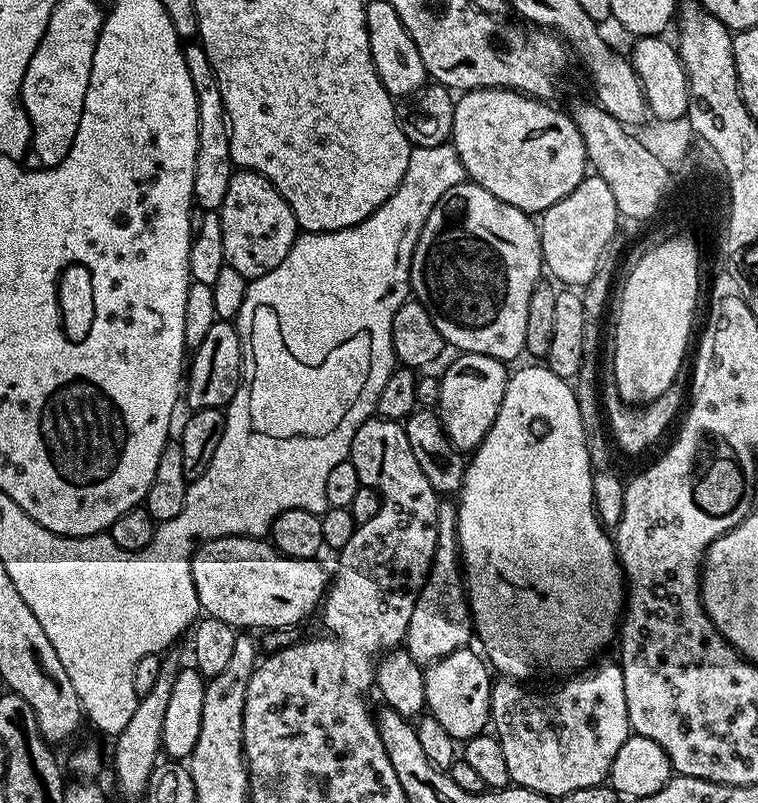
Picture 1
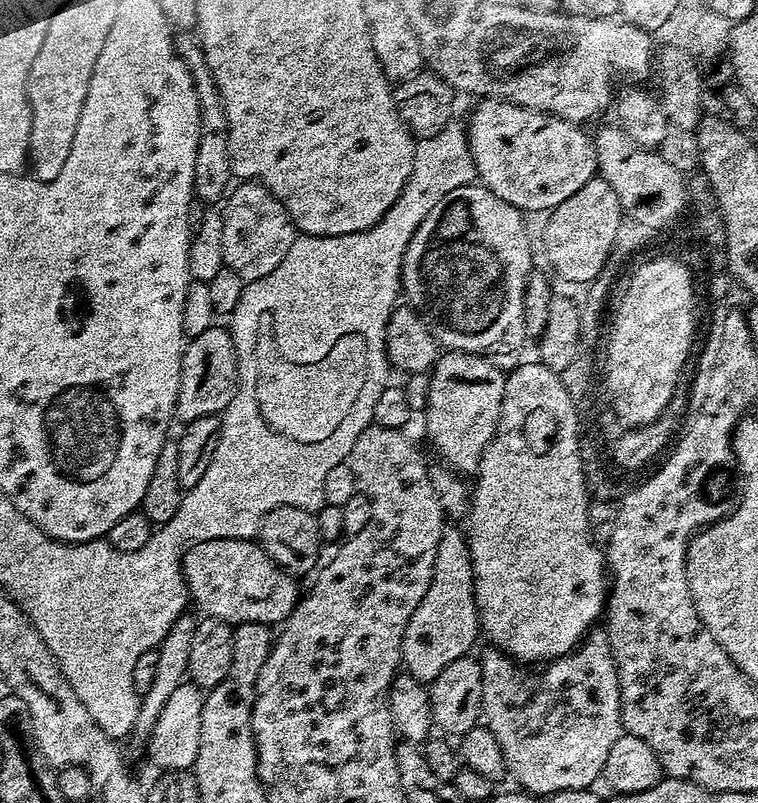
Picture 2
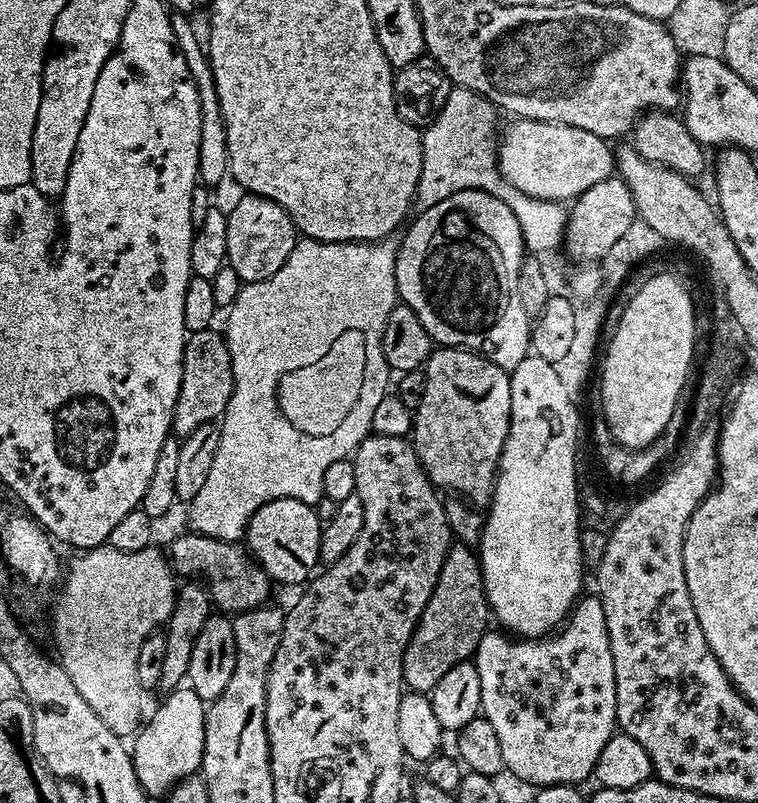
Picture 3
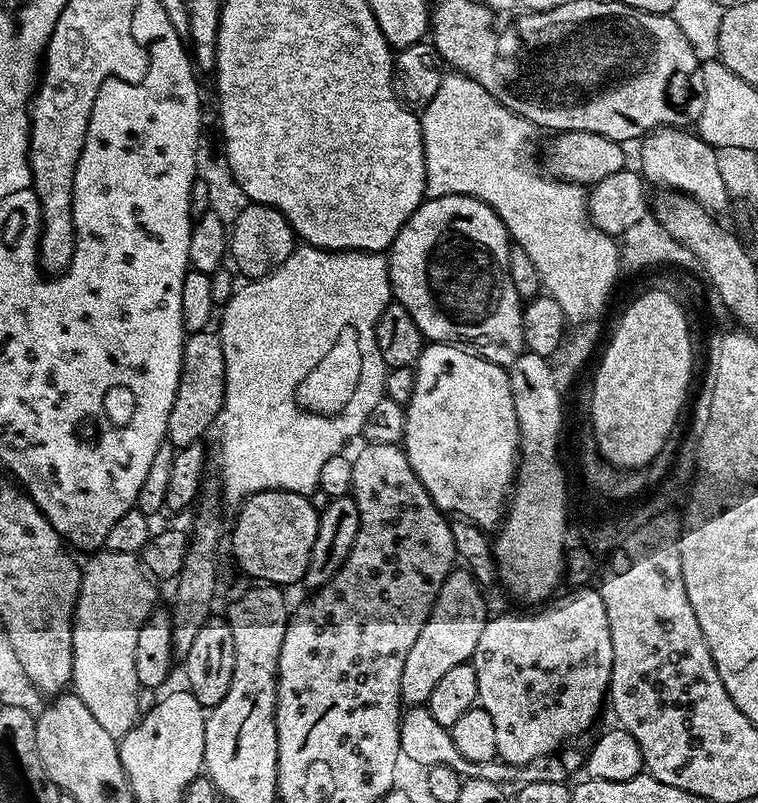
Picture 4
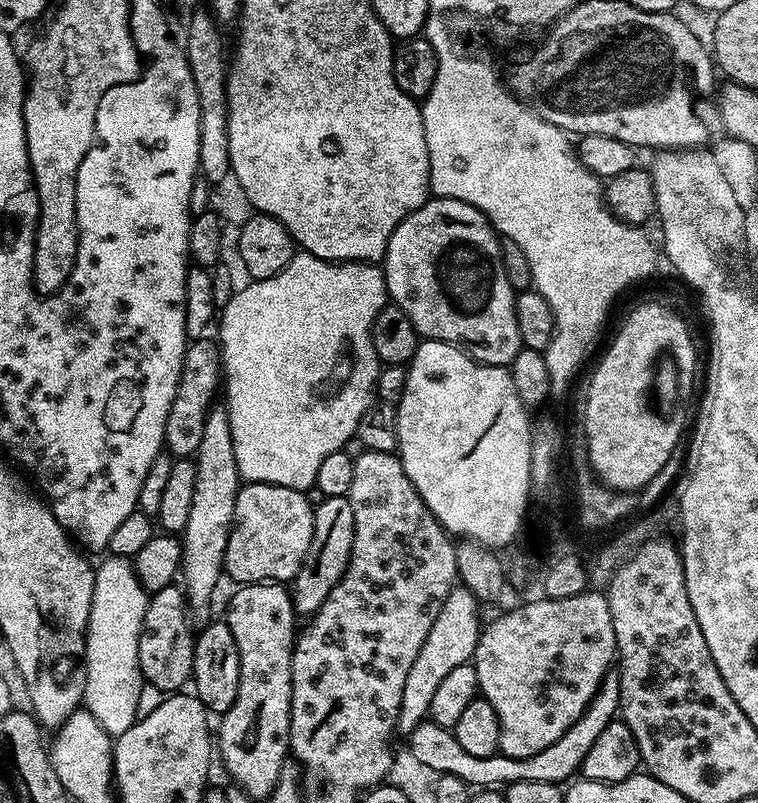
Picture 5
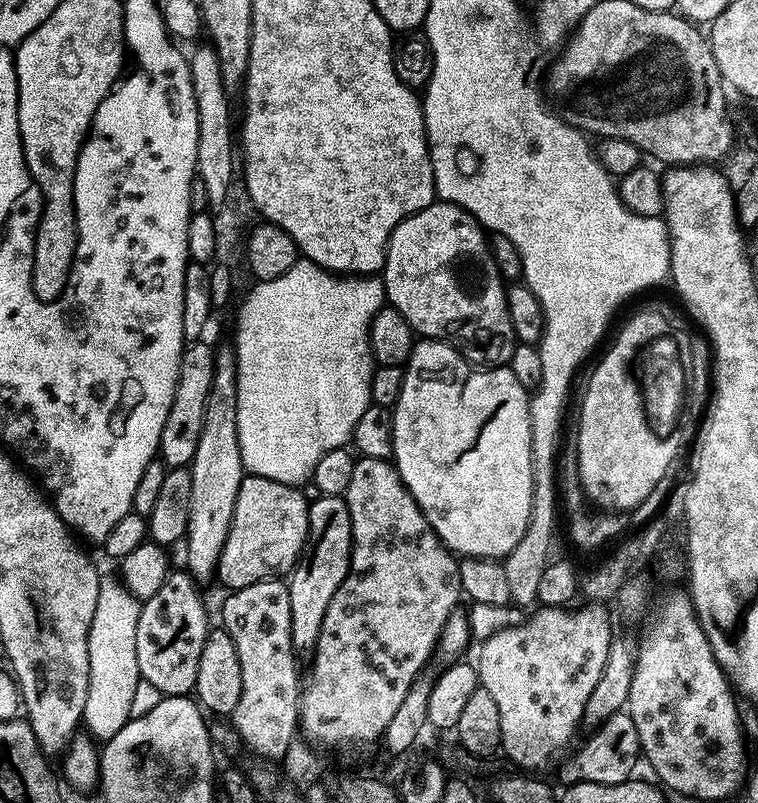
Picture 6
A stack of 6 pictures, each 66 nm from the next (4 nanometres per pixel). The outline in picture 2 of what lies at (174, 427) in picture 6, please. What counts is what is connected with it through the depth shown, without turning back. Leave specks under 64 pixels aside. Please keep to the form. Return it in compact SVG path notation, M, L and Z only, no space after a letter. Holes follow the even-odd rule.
M213 326L202 334L191 337L184 345L184 357L180 367L180 389L176 399L175 419L187 422L194 418L220 416L230 406L236 391L240 389L240 371L236 347L227 327Z

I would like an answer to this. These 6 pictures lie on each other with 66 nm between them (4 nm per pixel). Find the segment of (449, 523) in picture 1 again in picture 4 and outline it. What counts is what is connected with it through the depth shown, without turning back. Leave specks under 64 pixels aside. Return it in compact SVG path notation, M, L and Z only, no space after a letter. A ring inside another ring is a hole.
M462 566L451 570L432 605L431 614L413 649L406 656L406 663L402 670L402 686L400 698L408 706L427 705L430 694L434 694L434 686L453 666L467 663L478 646L479 635L488 619L486 602L481 594L480 585Z

